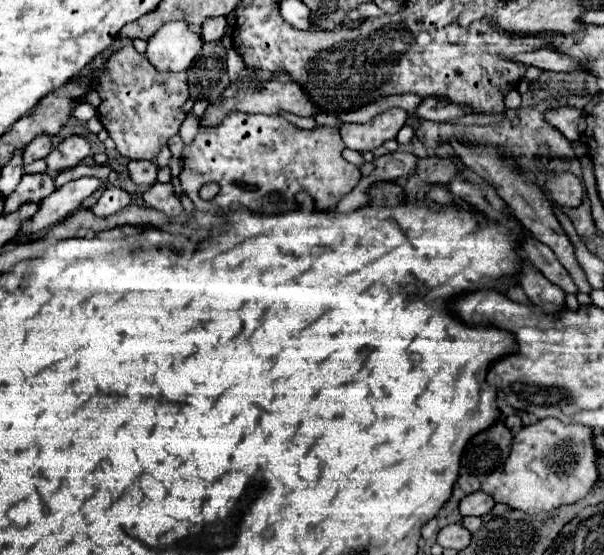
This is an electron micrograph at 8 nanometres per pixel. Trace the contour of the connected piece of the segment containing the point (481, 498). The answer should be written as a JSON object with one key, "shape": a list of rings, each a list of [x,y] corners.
{"shape":[[[473,492],[469,496],[465,496],[459,504],[459,512],[463,516],[485,516],[491,512],[491,508],[495,506],[495,500],[491,496],[487,496],[485,492]]]}

